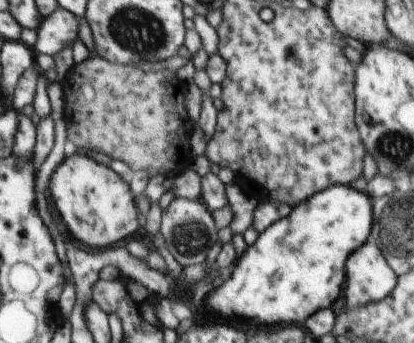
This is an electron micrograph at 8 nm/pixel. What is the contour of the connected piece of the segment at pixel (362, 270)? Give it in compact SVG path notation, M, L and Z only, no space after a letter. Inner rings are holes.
M365 242L347 259L347 283L343 287L347 309L385 299L397 280L398 275L390 268L379 246Z

